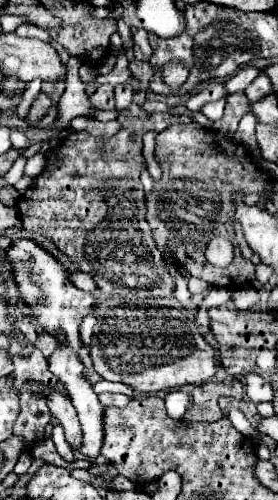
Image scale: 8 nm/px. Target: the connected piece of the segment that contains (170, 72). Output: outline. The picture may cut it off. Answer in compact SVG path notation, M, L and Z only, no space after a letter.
M166 62L160 72L162 72L162 80L170 88L180 88L188 78L188 68L184 66L184 62Z

